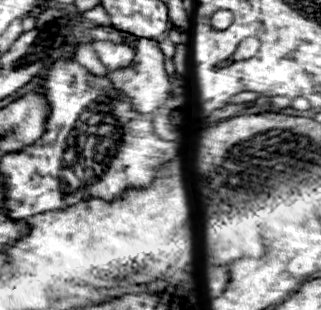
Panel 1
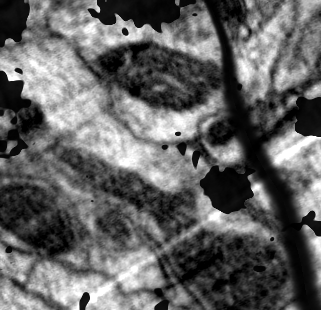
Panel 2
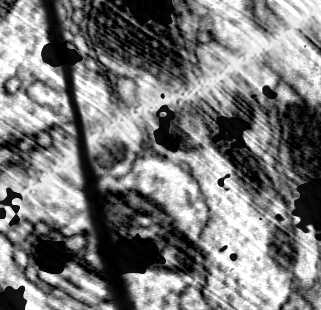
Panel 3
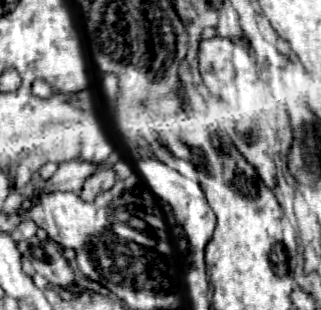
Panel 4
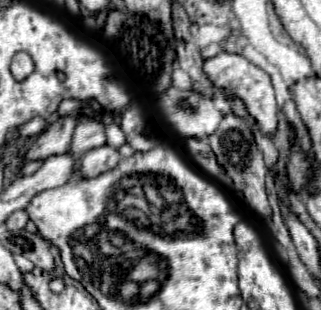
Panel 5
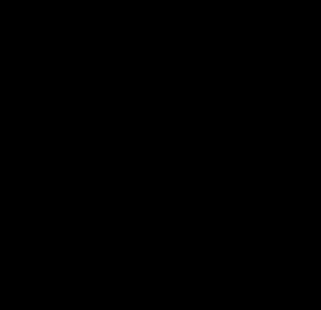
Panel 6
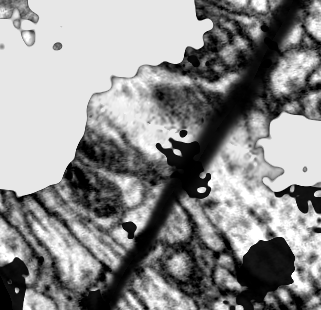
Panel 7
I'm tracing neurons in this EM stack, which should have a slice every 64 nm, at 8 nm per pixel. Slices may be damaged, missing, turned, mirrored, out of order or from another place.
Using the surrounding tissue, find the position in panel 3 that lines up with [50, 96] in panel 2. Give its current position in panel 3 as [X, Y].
[252, 251]

